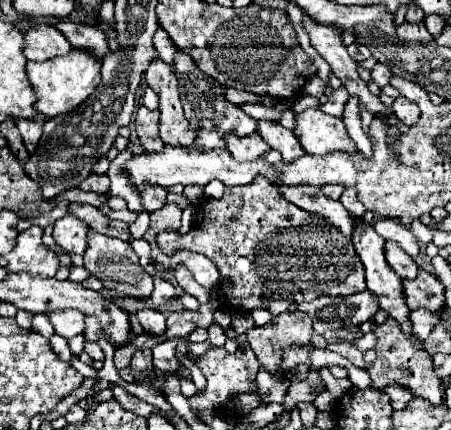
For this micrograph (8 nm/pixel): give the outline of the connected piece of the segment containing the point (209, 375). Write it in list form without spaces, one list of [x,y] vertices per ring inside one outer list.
[[[245,342],[241,344],[233,354],[229,354],[225,348],[217,348],[213,346],[205,356],[199,358],[199,364],[197,364],[205,378],[207,378],[207,388],[203,394],[195,394],[193,398],[189,398],[189,404],[191,404],[191,410],[193,412],[199,412],[199,410],[215,410],[215,412],[221,412],[221,408],[233,400],[237,394],[241,392],[255,392],[255,376],[259,372],[259,360],[257,356],[253,354],[251,346]]]

